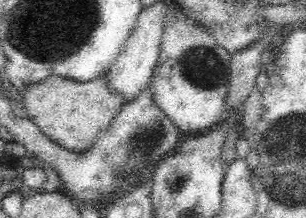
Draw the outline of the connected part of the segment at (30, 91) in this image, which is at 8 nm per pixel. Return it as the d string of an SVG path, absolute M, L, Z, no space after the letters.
M52 76L24 88L16 101L27 110L27 117L57 145L73 153L85 153L113 122L126 103L125 97L111 91L106 76L89 82L75 82L69 78Z

